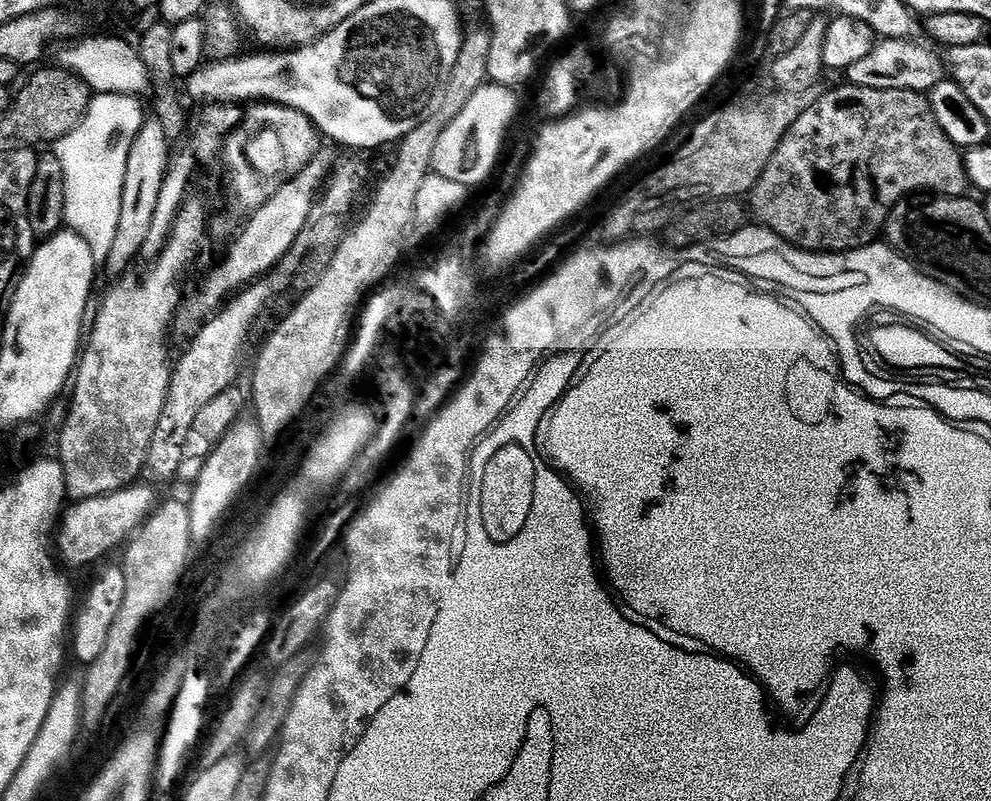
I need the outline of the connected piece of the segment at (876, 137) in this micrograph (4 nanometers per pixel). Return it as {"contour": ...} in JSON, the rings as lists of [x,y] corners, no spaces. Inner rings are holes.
{"contour":[[[849,82],[844,86],[805,107],[794,126],[781,136],[774,158],[750,193],[750,224],[768,228],[809,253],[847,253],[862,242],[875,241],[885,231],[893,208],[918,190],[936,196],[964,196],[970,188],[961,149],[936,125],[927,103],[919,104],[916,98],[900,100],[899,91],[862,88]]]}

